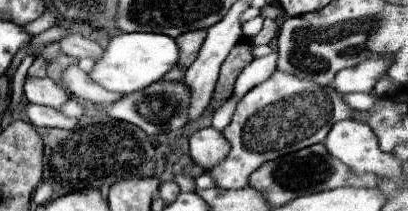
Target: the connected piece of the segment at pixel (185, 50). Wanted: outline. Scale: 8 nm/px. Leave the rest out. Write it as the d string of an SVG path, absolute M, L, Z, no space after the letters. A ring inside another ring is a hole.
M195 30L195 32L187 32L183 36L177 38L177 46L179 46L179 62L173 66L173 70L169 70L163 78L165 80L181 80L183 74L187 72L187 68L193 64L193 60L199 54L199 48L205 40L205 30Z

